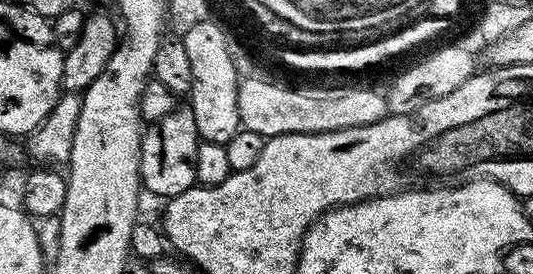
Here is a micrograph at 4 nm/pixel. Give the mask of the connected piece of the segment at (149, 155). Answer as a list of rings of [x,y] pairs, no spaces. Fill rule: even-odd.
[[[178,106],[170,114],[166,114],[165,117],[158,120],[156,123],[149,123],[147,127],[143,129],[140,138],[140,183],[145,193],[153,192],[156,196],[164,196],[163,198],[171,198],[182,194],[186,190],[190,190],[196,184],[196,151],[198,146],[202,143],[200,135],[198,134],[198,126],[194,126],[194,114],[192,113],[191,107]]]

